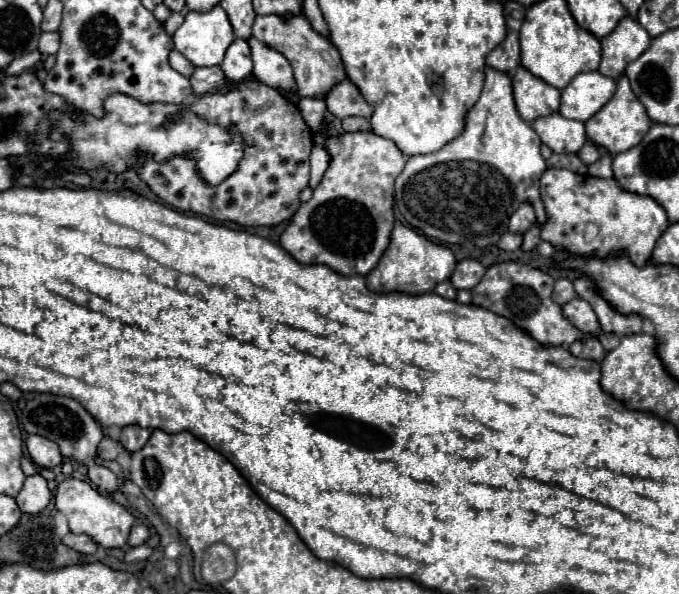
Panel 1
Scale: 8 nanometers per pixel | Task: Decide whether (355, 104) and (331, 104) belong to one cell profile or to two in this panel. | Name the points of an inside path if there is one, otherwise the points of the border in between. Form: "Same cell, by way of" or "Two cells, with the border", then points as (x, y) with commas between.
Same cell, by way of (344, 112)

